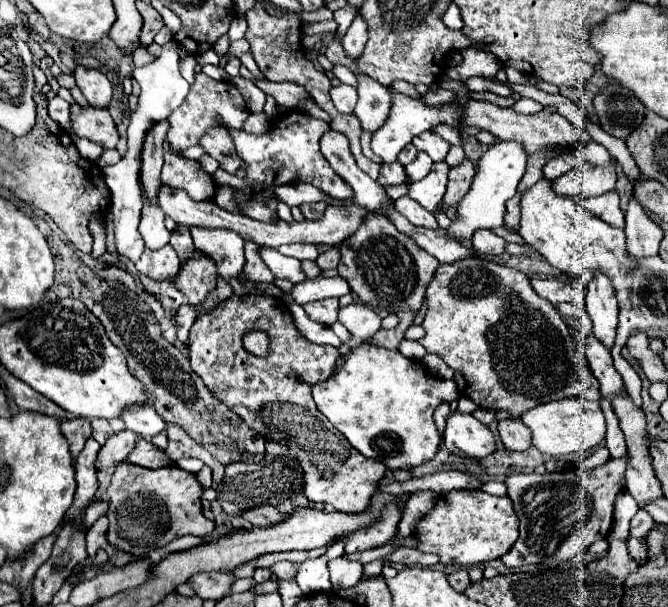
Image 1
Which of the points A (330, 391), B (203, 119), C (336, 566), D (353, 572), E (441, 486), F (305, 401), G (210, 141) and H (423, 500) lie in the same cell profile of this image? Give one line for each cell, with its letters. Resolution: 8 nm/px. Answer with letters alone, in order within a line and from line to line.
A
B
C D
E
F
G
H

